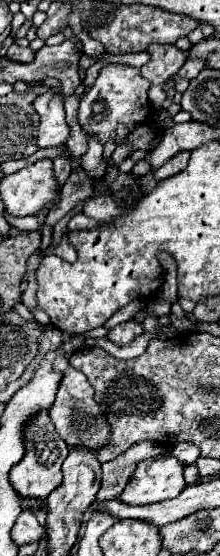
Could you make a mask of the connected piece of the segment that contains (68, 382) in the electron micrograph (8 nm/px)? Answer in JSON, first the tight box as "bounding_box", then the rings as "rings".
{"bounding_box":[50,356,110,450],"rings":[[[58,356],[54,360],[54,370],[62,374],[58,392],[56,392],[56,400],[50,408],[50,418],[60,434],[60,438],[68,444],[68,446],[86,446],[86,448],[94,448],[98,450],[108,434],[110,434],[110,426],[106,422],[106,418],[96,412],[96,402],[94,402],[94,388],[90,386],[88,378],[84,378],[82,372],[78,372],[76,368],[70,366],[66,356]]]}

